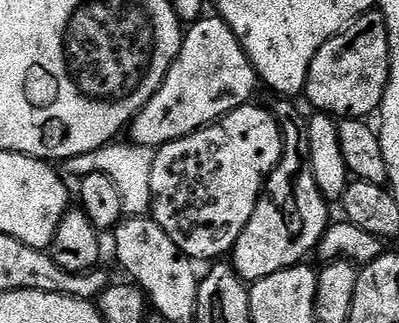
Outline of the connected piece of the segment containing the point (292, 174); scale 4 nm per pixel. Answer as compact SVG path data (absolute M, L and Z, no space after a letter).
M280 98L275 102L274 115L280 124L284 152L278 166L265 180L254 214L250 214L246 230L242 230L230 253L230 263L236 269L236 275L245 282L255 282L270 274L278 274L278 270L295 268L305 259L307 252L317 251L330 223L329 201L325 200L322 190L318 190L314 170L308 161L308 142L302 116L300 120L300 112L292 105L295 103L291 99Z

